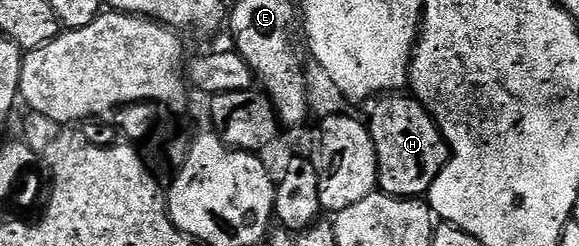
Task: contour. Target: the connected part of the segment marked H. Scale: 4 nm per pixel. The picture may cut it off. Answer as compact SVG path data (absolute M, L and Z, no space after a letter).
M402 94L383 95L368 119L378 159L378 188L388 196L422 198L450 160L450 145L420 101L410 94L398 95Z

